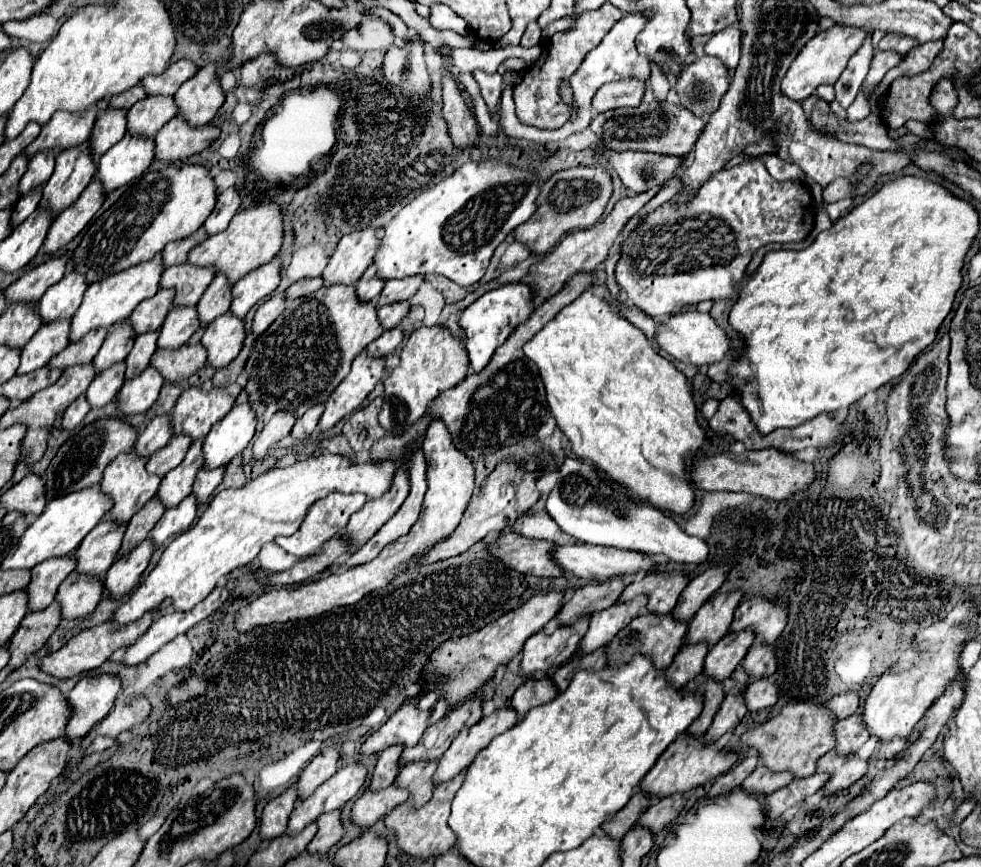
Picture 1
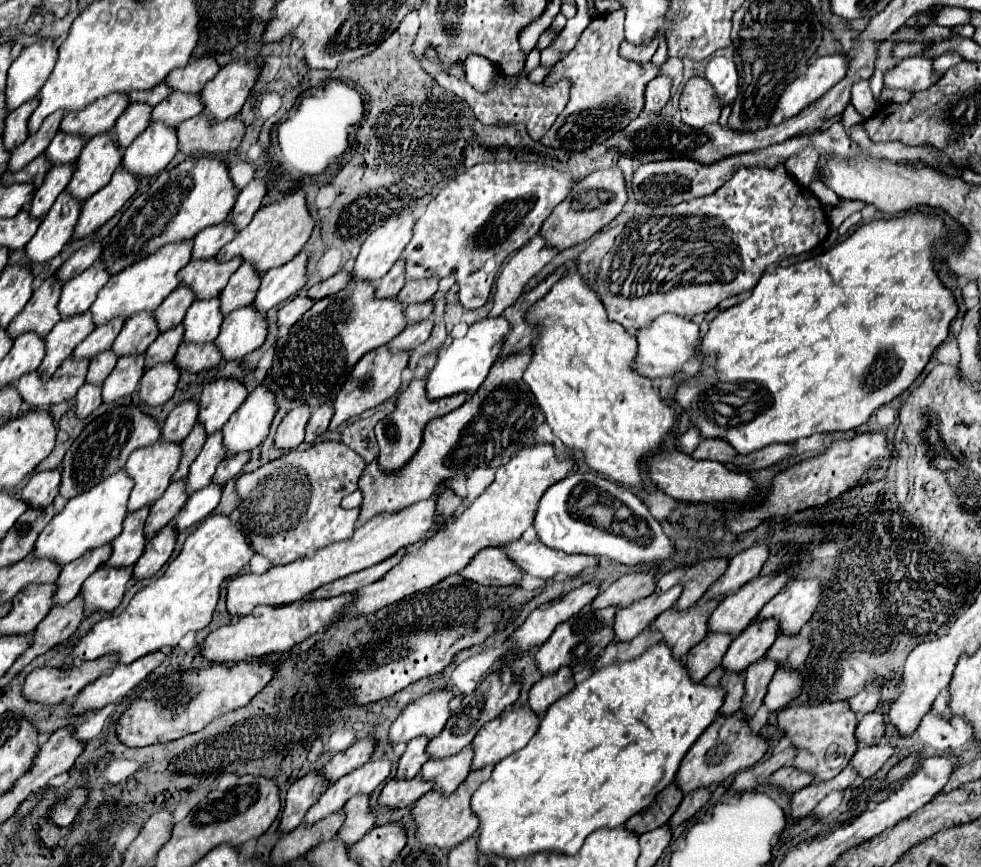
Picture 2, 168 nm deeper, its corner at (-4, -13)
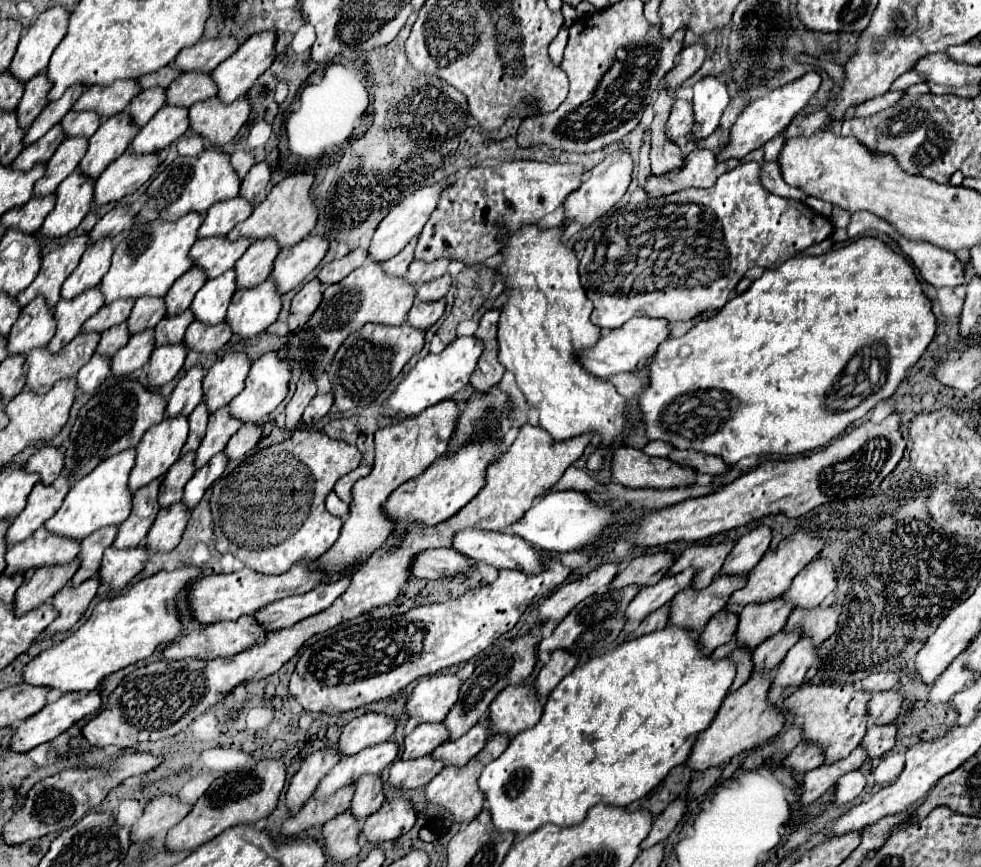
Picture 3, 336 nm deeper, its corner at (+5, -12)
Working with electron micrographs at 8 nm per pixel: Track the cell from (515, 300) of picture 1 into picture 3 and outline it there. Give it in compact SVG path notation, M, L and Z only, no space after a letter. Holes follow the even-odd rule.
M460 337L460 339L454 339L442 353L426 355L406 373L402 383L388 397L382 415L414 417L414 415L420 415L426 407L432 407L434 403L450 399L456 391L460 391L468 385L468 379L478 363L480 353L482 353L482 343L478 343L476 337Z

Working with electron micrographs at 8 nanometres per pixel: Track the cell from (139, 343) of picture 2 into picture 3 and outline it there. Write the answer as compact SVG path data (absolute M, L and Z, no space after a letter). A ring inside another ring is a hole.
M142 297L136 301L128 317L128 329L132 335L144 329L152 329L164 315L166 315L164 297Z

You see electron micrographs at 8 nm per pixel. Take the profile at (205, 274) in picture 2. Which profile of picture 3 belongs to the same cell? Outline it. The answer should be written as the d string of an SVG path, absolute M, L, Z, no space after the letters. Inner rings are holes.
M206 237L194 243L194 247L190 249L190 257L194 265L202 267L208 273L208 277L214 279L224 271L232 269L252 243L254 239L230 241L228 237Z

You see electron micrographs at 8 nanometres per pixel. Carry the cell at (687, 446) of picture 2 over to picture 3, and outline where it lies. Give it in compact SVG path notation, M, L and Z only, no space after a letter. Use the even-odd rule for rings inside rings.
M652 441L652 443L648 443L642 451L644 451L646 455L650 455L650 457L666 457L672 449L674 449L674 447L672 447L670 443L664 443L664 441Z

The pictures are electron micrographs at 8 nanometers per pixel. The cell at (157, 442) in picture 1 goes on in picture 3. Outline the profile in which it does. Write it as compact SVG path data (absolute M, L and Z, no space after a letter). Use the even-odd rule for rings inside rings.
M196 365L178 381L166 407L168 417L178 417L178 415L188 417L194 411L194 407L202 401L202 395L204 395L202 377L204 377L204 369L202 365Z

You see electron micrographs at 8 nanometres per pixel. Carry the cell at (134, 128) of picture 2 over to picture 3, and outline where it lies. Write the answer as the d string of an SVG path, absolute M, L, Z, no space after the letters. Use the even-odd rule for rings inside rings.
M152 87L132 99L130 115L138 127L144 127L164 105L166 105L166 89Z

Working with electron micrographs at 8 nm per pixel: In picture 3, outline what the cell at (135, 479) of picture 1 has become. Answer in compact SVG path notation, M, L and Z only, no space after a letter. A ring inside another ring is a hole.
M166 417L152 425L136 451L136 467L130 473L130 491L138 491L152 479L162 477L180 457L188 437L188 417Z

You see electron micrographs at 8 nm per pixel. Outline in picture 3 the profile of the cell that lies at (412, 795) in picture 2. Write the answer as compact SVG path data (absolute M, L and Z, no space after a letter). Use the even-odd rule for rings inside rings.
M430 755L418 759L396 759L390 767L388 783L396 789L416 789L430 783L440 771L442 763L438 759L430 759Z

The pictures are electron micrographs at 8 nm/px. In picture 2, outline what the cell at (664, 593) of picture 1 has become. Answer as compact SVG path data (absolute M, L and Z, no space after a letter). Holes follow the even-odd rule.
M709 560L709 562L699 562L689 568L675 568L667 574L663 574L655 586L655 594L661 594L669 590L675 584L683 586L683 592L679 600L675 602L675 610L687 610L691 608L703 594L705 590L725 572L727 560Z

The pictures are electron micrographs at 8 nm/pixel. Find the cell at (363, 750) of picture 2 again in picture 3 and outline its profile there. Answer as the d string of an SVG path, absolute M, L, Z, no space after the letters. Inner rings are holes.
M364 713L352 719L340 735L340 753L342 757L354 755L364 747L388 741L396 731L396 719L382 713Z

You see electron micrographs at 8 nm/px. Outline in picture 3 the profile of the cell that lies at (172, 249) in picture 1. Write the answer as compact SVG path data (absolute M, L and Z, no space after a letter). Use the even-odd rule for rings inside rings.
M244 197L228 199L226 203L214 203L204 217L204 223L198 231L198 237L212 237L212 235L228 235L236 223L248 219L254 207Z

